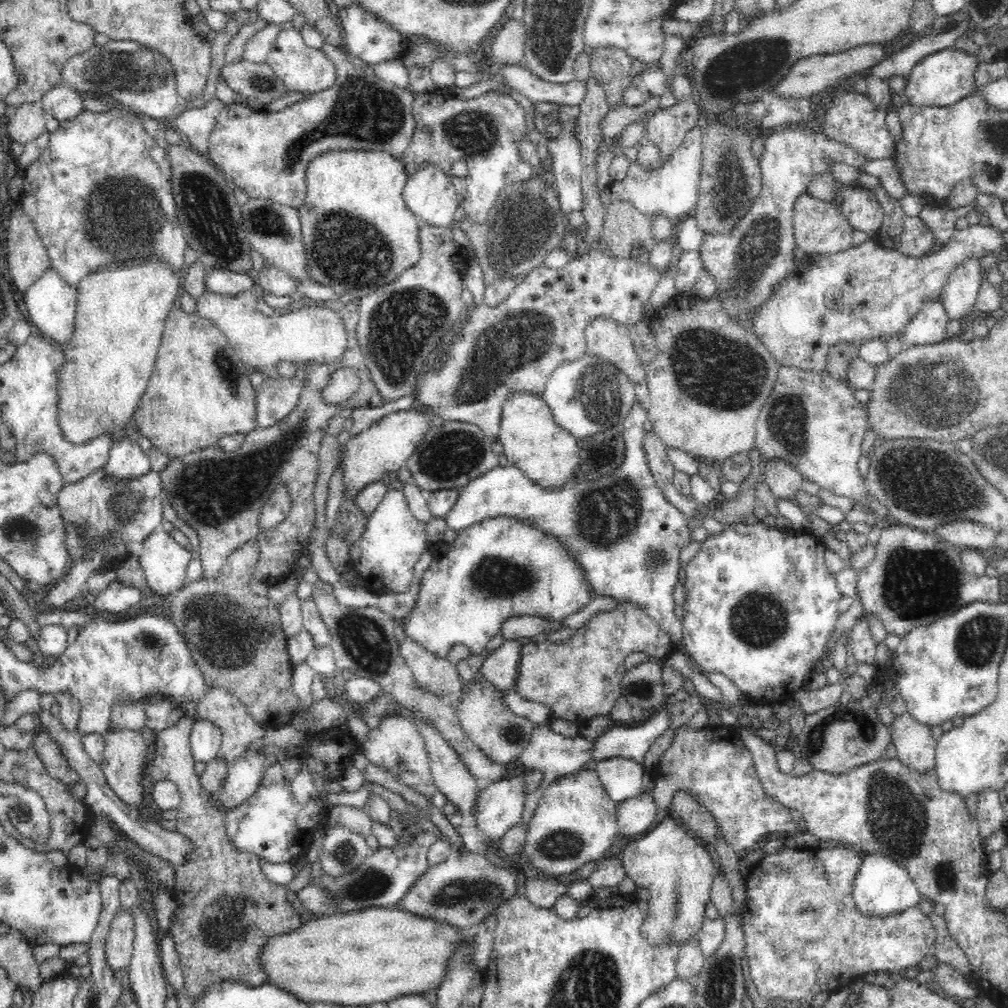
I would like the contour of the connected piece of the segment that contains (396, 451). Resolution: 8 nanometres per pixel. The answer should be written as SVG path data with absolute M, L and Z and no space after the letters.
M416 408L393 412L352 437L342 454L344 498L358 497L368 485L382 480L385 474L403 469L406 460L416 452L424 434L432 428L433 424L428 420L429 415Z

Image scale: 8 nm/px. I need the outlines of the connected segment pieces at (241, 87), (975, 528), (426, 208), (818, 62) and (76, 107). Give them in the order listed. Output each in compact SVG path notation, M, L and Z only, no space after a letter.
M244 59L220 67L218 80L224 81L244 100L258 100L264 106L289 92L268 63L251 63Z
M971 520L948 521L938 525L936 533L948 545L962 551L994 548L995 533L991 528Z
M425 165L422 170L409 175L404 186L403 199L408 210L414 213L418 219L426 221L427 224L436 227L452 228L455 226L454 214L459 205L459 197L456 184L448 175L444 174L442 169Z
M863 44L837 53L821 54L798 60L787 76L775 88L775 95L784 97L808 97L824 92L826 88L838 86L850 80L862 70L876 66L886 58L886 48L882 44Z
M57 85L49 89L40 100L46 115L56 120L70 120L84 111L82 96L73 89L64 85Z

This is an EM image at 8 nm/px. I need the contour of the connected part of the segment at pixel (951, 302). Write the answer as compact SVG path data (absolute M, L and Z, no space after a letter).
M970 257L962 264L956 265L948 275L940 292L944 308L947 309L948 320L960 320L972 312L984 278L980 260L978 257Z

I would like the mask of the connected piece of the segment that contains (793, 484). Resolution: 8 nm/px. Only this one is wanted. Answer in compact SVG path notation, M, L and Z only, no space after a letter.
M779 459L768 462L767 471L764 473L764 481L770 487L770 491L774 493L776 500L795 501L804 479L796 468Z

